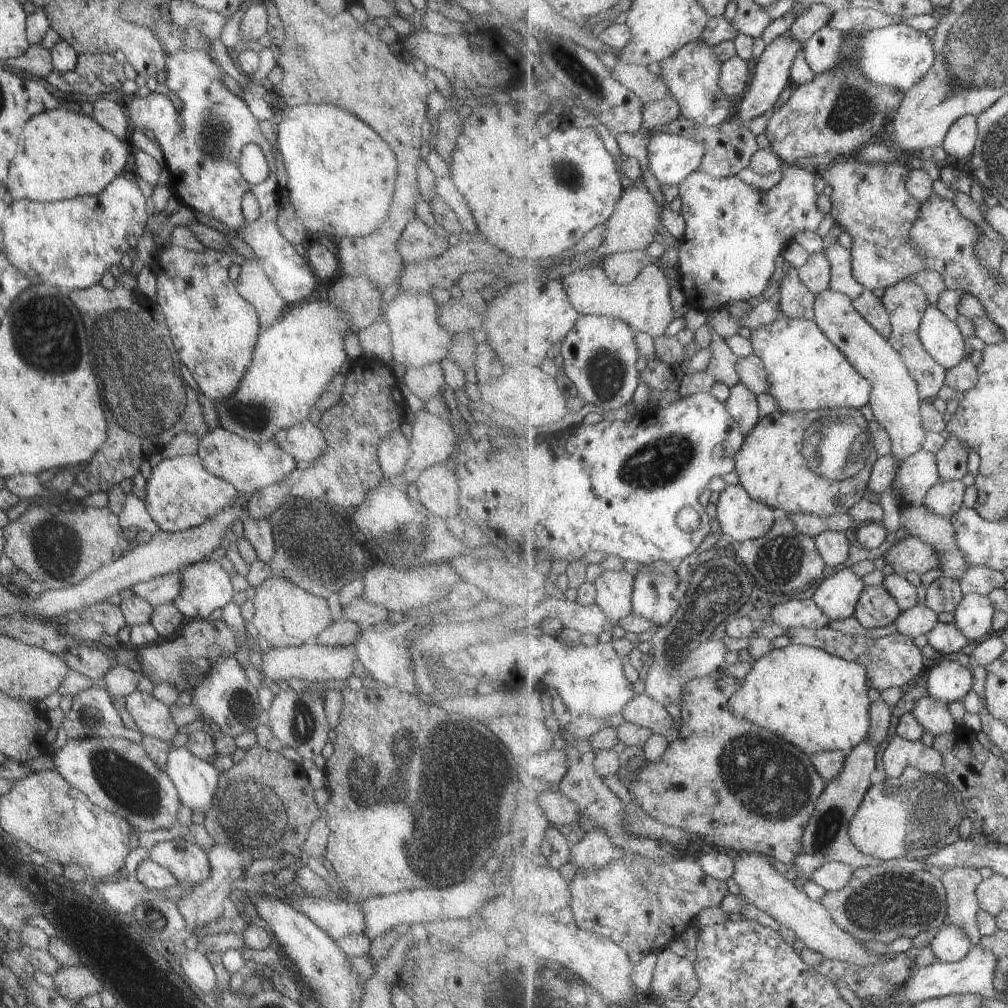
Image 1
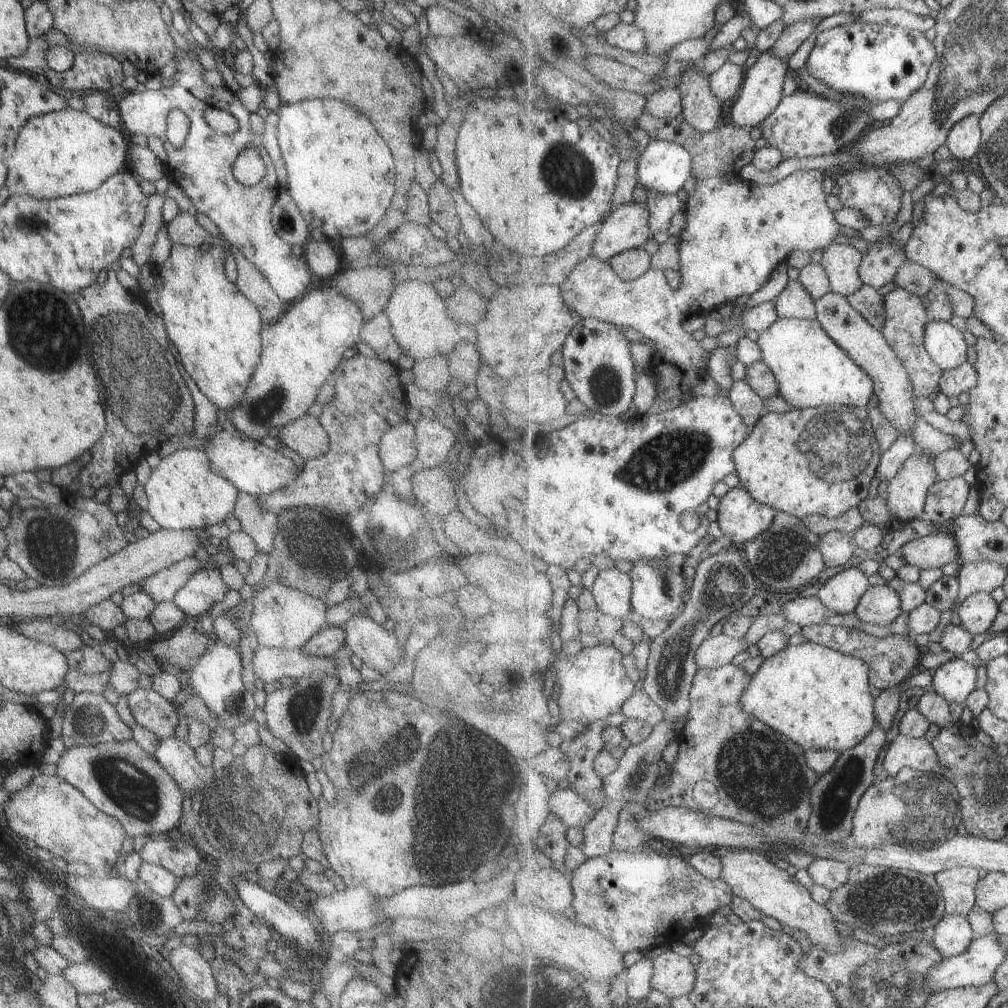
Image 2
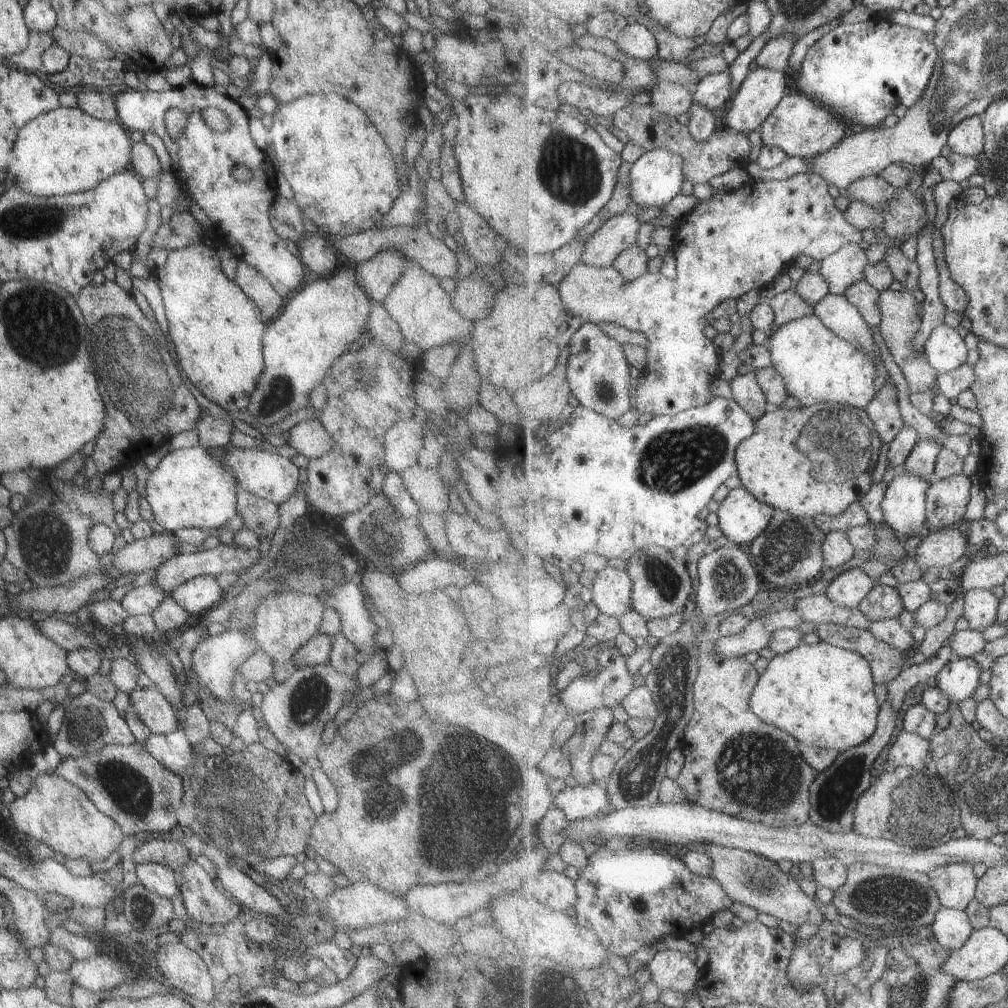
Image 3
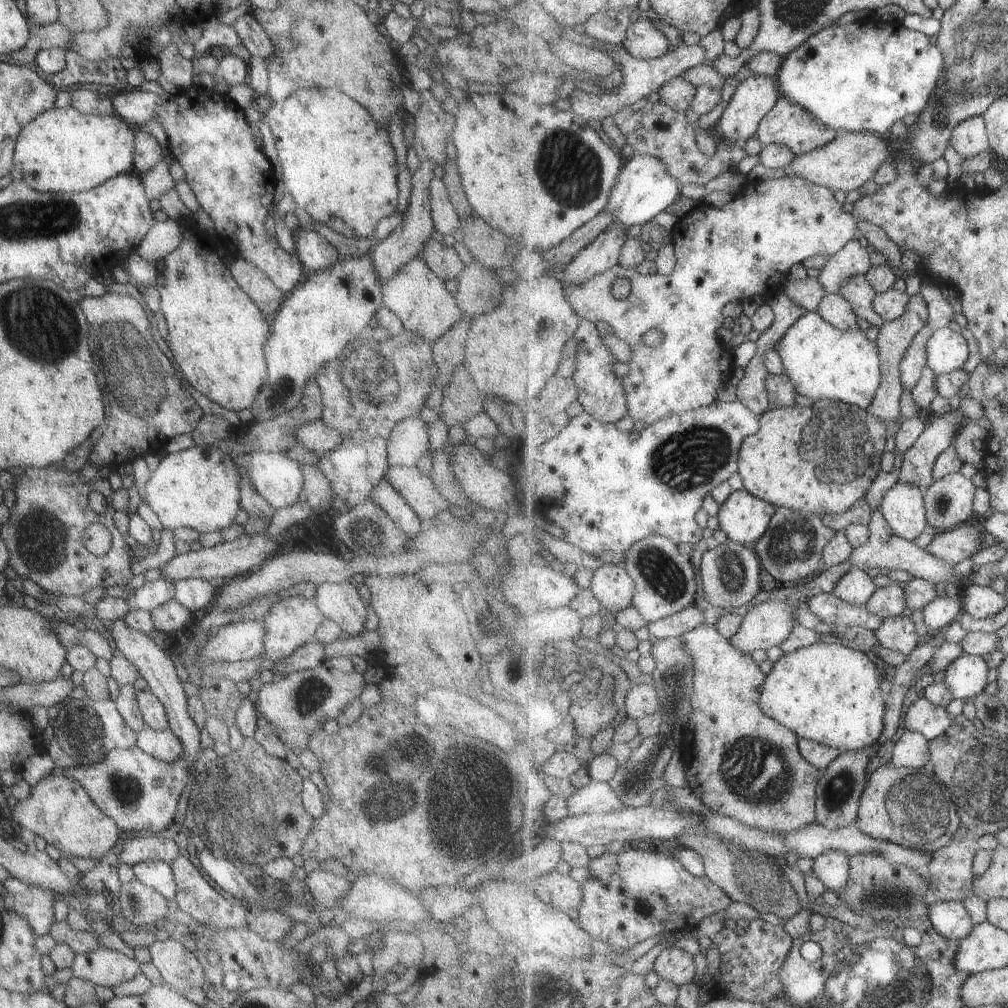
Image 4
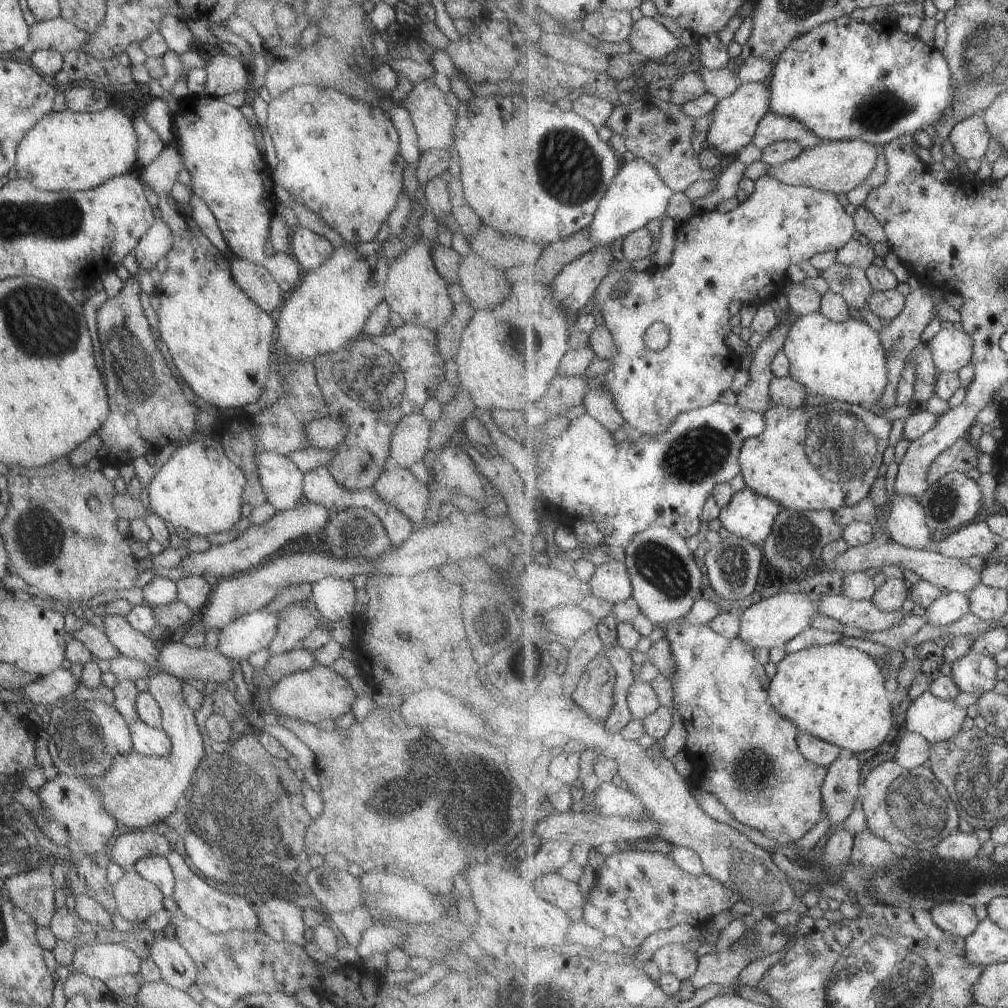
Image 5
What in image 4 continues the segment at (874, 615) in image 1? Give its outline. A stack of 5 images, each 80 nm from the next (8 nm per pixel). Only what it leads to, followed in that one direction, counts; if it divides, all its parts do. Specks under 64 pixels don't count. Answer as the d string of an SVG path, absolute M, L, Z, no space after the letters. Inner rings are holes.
M899 583L879 587L865 606L884 619L903 617L907 606L904 587Z

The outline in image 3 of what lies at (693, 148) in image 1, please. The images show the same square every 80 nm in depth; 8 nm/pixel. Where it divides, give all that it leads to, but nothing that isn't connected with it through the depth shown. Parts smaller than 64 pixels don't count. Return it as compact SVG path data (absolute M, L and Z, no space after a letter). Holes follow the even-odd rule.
M657 147L646 151L632 163L629 184L632 198L630 208L635 214L637 206L656 206L659 210L668 205L681 192L687 180L683 160L680 154L665 147Z

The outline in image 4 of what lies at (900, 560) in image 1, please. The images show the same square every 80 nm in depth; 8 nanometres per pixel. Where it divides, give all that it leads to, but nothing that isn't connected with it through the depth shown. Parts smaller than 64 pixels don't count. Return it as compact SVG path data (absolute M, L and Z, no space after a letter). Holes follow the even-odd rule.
M982 519L961 523L952 529L938 531L932 541L924 547L929 554L957 566L959 562L971 558L982 548L982 536L987 531Z

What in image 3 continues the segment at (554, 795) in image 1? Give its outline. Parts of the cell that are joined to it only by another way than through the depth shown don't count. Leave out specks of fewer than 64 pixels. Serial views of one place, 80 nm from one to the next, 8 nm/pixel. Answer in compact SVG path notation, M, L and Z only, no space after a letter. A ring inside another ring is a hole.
M597 781L590 785L578 784L563 790L555 798L555 806L561 808L569 820L584 821L594 819L608 812L609 793L606 784Z

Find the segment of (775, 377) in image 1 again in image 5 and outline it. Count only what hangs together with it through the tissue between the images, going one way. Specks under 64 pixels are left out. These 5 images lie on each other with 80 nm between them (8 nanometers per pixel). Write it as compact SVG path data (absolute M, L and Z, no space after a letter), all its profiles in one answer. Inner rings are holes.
M821 312L803 315L792 324L783 351L790 362L790 377L803 384L810 395L827 396L871 410L887 389L887 351L880 333L864 320L838 323Z

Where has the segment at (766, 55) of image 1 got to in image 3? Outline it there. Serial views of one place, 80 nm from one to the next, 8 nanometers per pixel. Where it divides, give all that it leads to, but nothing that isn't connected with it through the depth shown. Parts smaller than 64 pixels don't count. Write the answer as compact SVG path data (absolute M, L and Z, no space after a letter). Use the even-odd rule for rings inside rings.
M761 65L749 72L732 97L732 105L726 115L726 126L747 134L759 130L787 94L789 77L787 71L778 71Z

